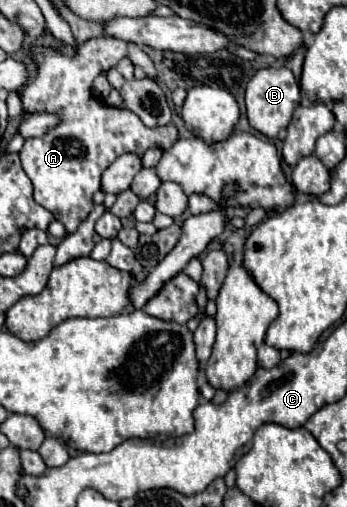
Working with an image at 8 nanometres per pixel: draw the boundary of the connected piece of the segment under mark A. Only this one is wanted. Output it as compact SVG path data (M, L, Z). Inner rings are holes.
M114 37L88 39L78 45L78 53L74 57L66 57L50 49L34 49L38 73L34 81L22 89L22 105L26 111L58 113L62 123L38 139L26 139L20 159L34 185L36 203L48 209L54 219L66 227L68 235L88 219L94 209L94 191L100 189L100 177L116 157L128 151L144 155L152 145L168 149L178 139L174 125L150 129L142 125L132 111L110 107L92 95L94 77L107 73L124 57L126 41Z

